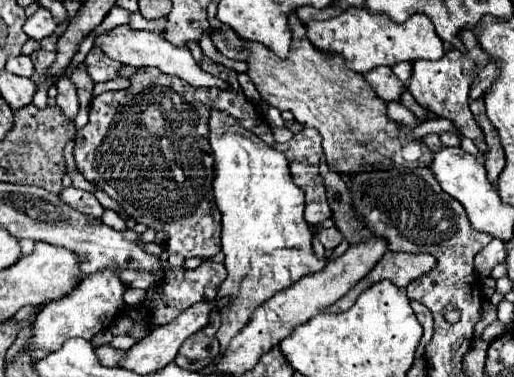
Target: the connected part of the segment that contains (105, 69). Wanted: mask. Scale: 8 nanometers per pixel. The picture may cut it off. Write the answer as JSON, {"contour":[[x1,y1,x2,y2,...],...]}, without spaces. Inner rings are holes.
{"contour":[[94,46,94,48,90,50,90,54,86,56,84,64,86,64,88,76,90,76,94,82,106,82,106,80,118,78,118,74,120,74,120,62,110,60,110,58,102,52,102,48,98,48,98,46]]}

